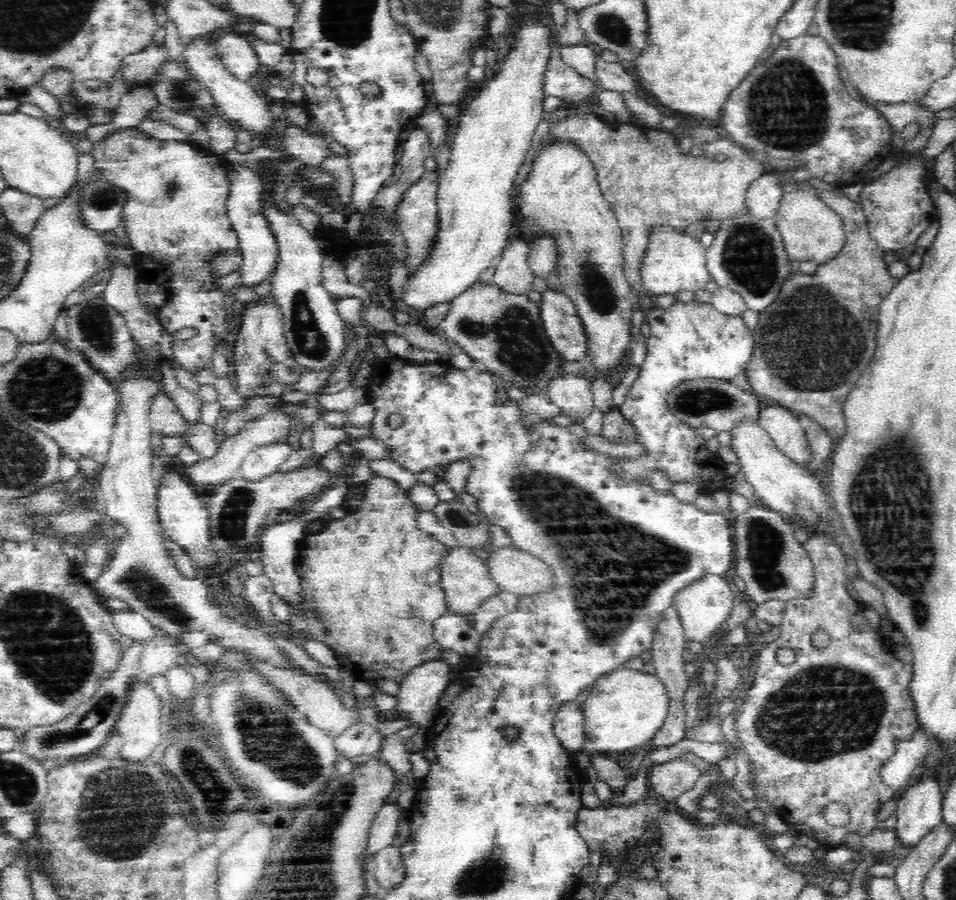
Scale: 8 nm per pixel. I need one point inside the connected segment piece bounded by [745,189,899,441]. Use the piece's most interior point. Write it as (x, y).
(812, 344)

